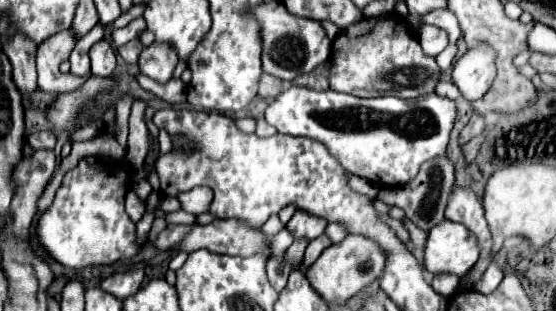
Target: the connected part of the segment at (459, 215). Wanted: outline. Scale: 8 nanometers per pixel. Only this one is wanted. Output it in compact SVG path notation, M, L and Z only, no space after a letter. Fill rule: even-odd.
M453 187L449 201L447 201L447 209L445 209L445 217L457 223L467 225L473 233L477 233L481 245L483 245L483 253L481 253L481 261L477 261L477 265L471 269L471 285L481 277L481 273L485 271L485 267L491 261L491 233L485 221L485 213L483 213L483 203L481 199L475 195L473 189L469 187Z

